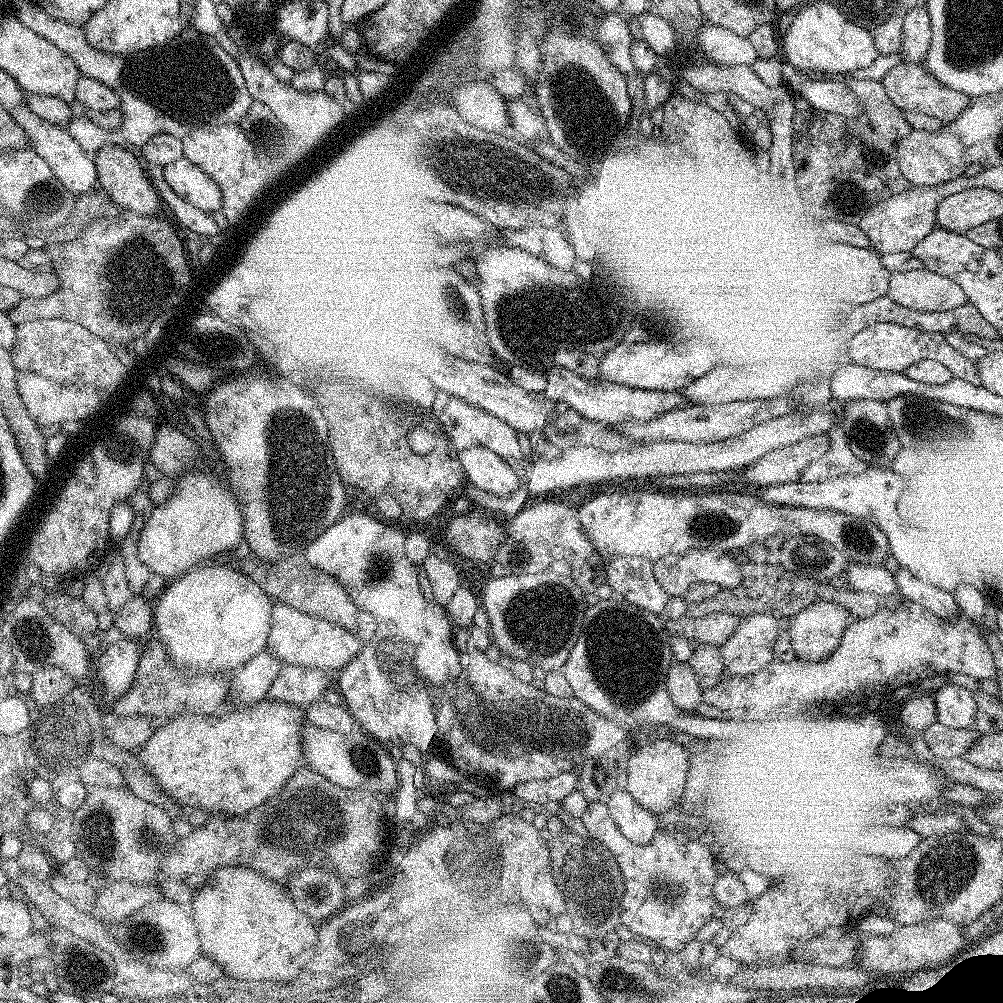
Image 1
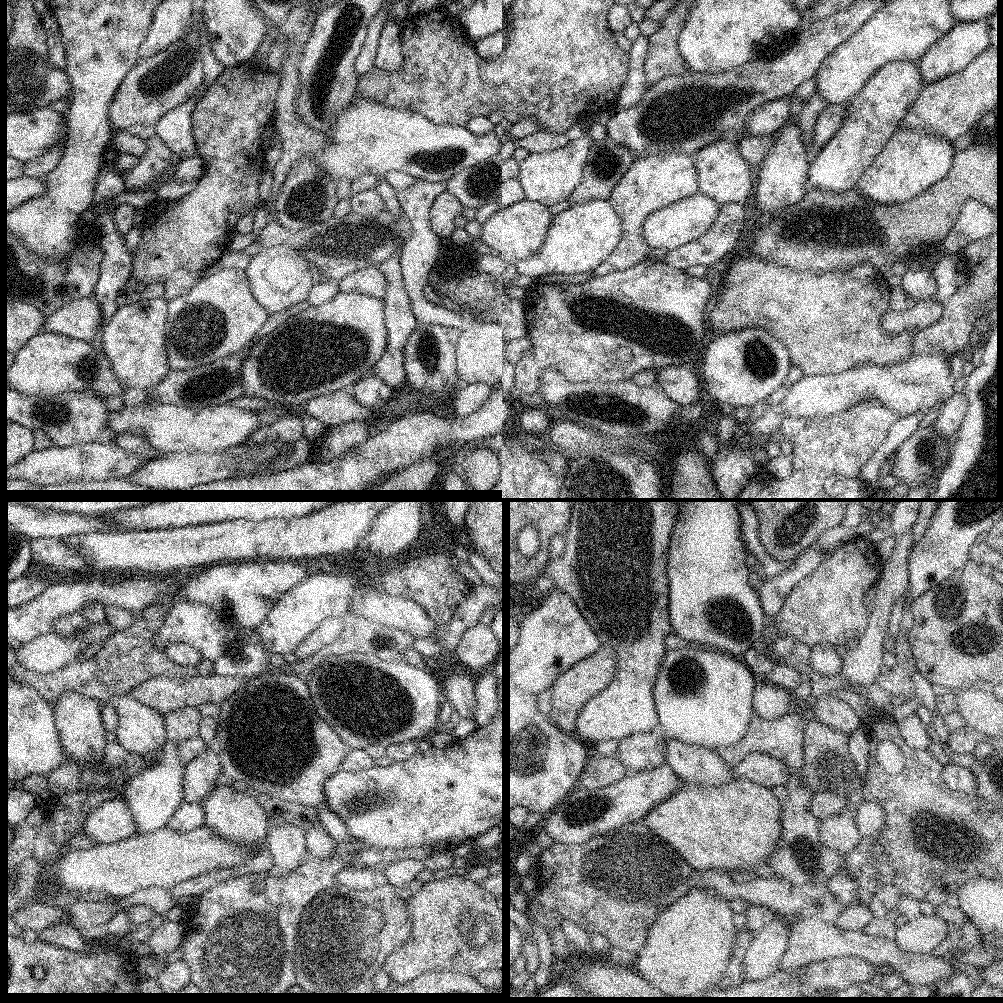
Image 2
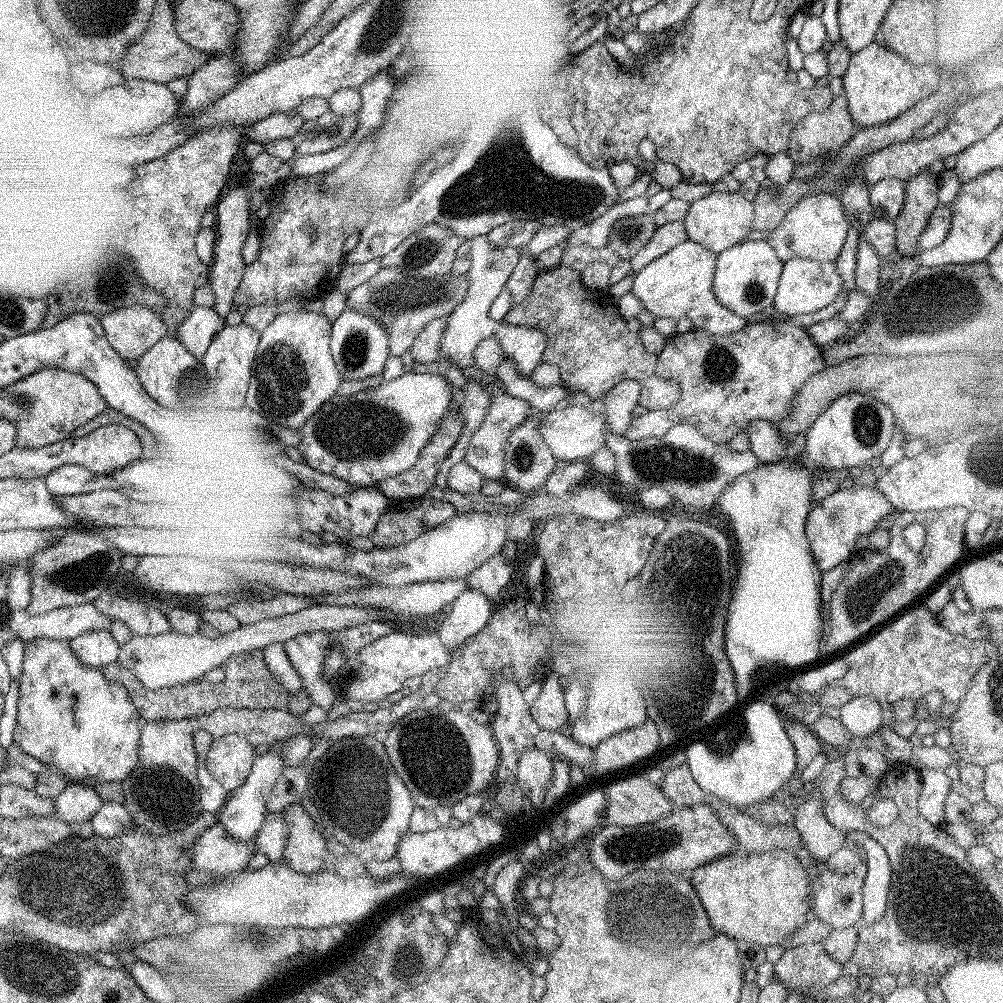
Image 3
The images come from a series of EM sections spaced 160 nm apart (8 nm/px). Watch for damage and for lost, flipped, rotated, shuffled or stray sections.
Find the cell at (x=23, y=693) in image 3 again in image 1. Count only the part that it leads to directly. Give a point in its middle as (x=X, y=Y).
(x=895, y=648)

